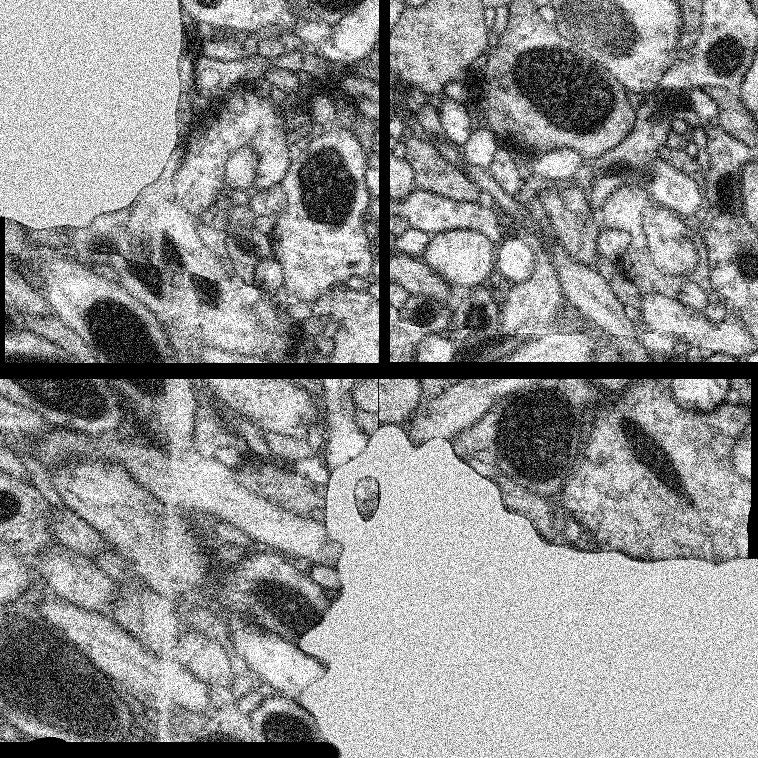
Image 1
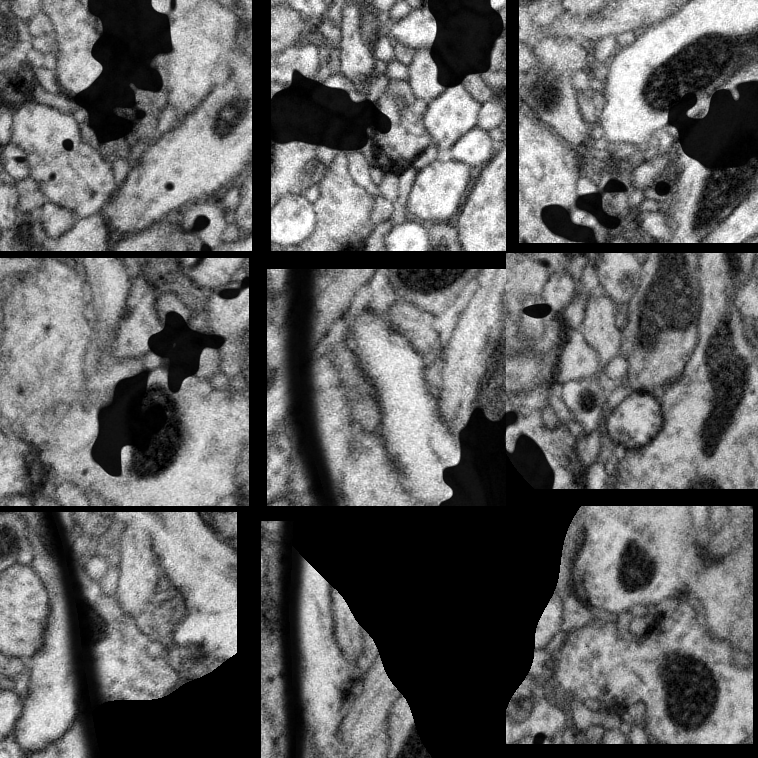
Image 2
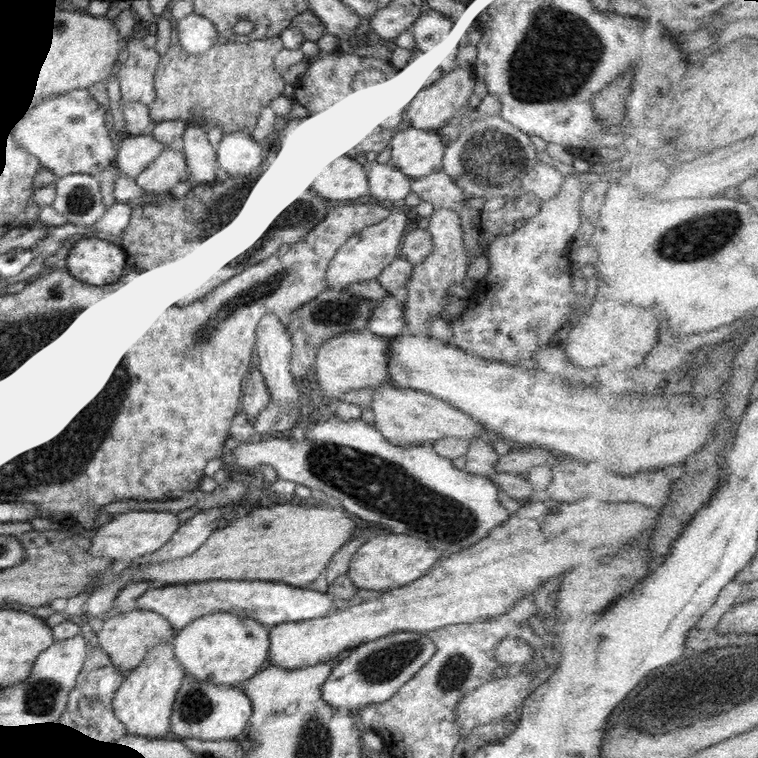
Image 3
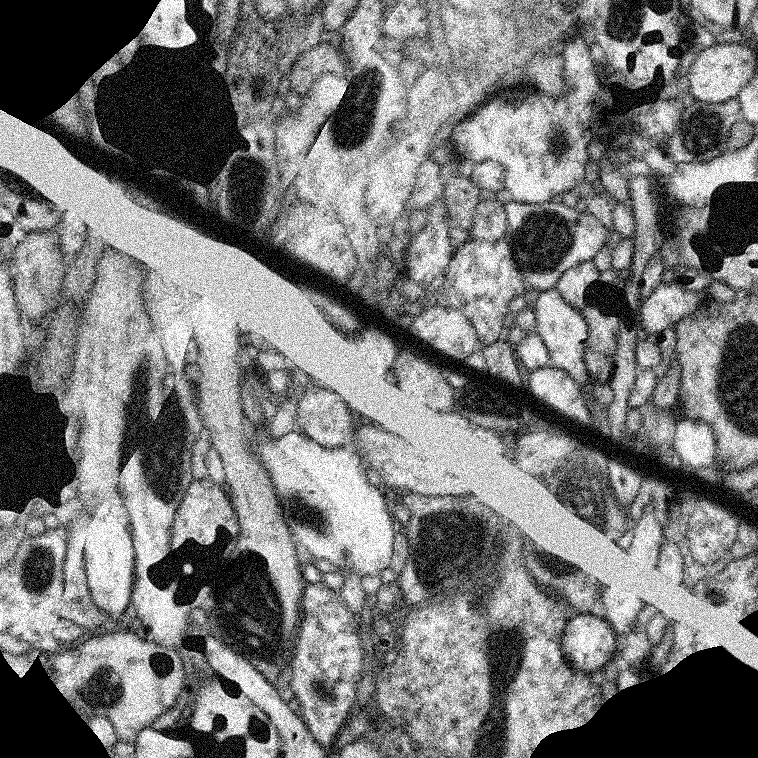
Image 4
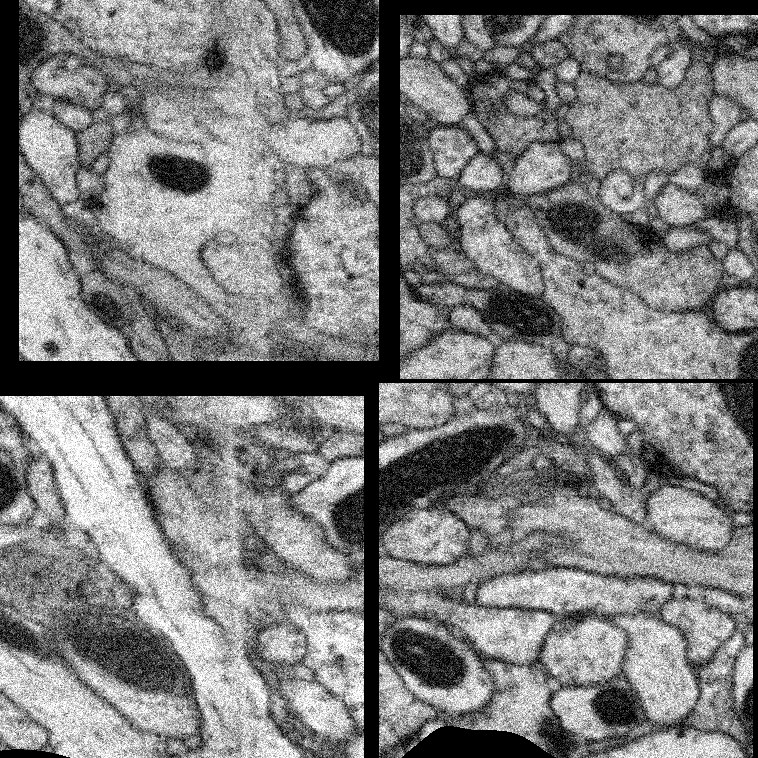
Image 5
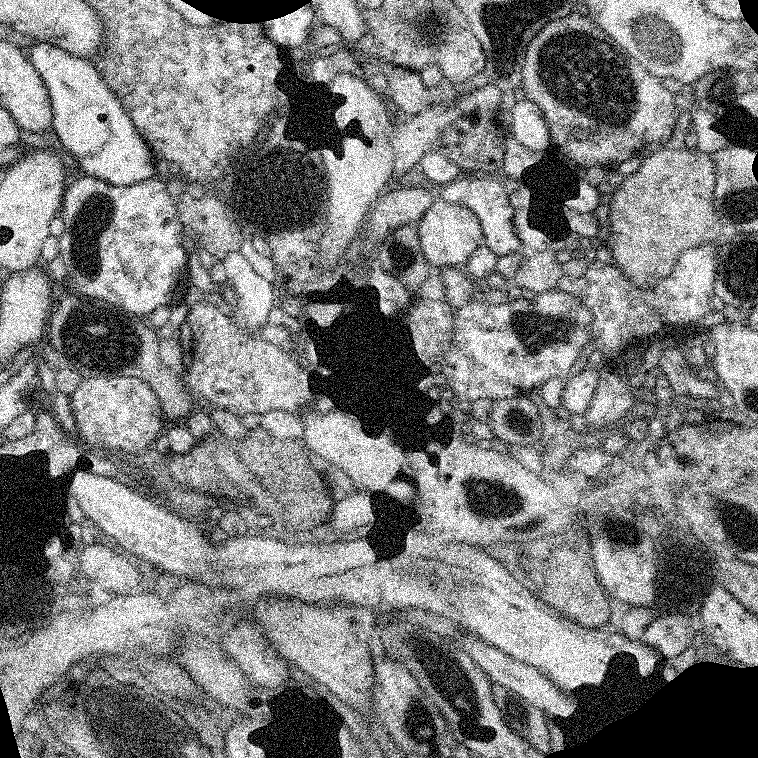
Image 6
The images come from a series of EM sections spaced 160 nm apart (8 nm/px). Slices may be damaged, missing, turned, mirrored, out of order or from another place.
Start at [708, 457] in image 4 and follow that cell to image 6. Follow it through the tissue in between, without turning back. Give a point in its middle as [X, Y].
[529, 127]

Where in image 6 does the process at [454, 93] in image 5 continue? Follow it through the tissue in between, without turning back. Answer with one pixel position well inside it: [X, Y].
[539, 269]

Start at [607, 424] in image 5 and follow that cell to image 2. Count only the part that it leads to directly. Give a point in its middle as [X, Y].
[685, 59]

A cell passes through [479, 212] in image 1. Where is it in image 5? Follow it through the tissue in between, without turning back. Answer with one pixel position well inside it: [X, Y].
[452, 147]

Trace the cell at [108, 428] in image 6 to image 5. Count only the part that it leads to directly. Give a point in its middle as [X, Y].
[427, 536]

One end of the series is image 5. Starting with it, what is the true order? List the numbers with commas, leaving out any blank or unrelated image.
5, 3, 2, 4, 1, 6

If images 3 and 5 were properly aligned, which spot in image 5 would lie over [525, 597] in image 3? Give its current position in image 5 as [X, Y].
[285, 581]

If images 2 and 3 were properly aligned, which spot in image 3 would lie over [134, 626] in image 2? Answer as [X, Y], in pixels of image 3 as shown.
[466, 710]

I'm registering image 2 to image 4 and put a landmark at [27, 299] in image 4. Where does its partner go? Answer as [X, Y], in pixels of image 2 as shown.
[419, 385]

